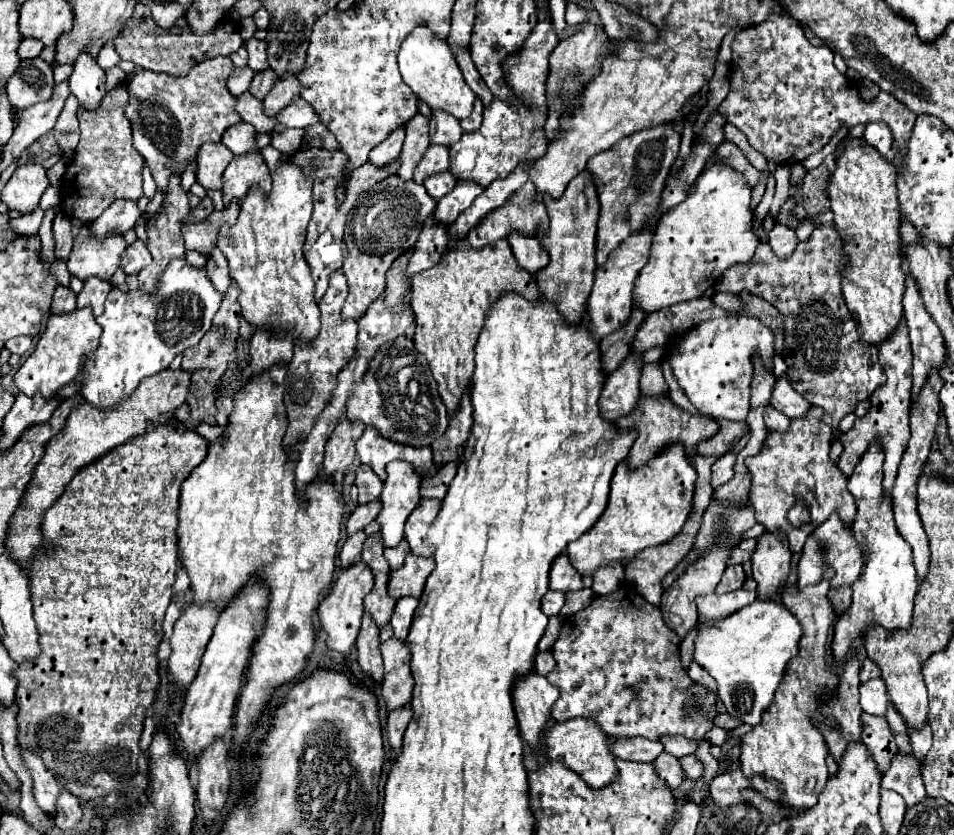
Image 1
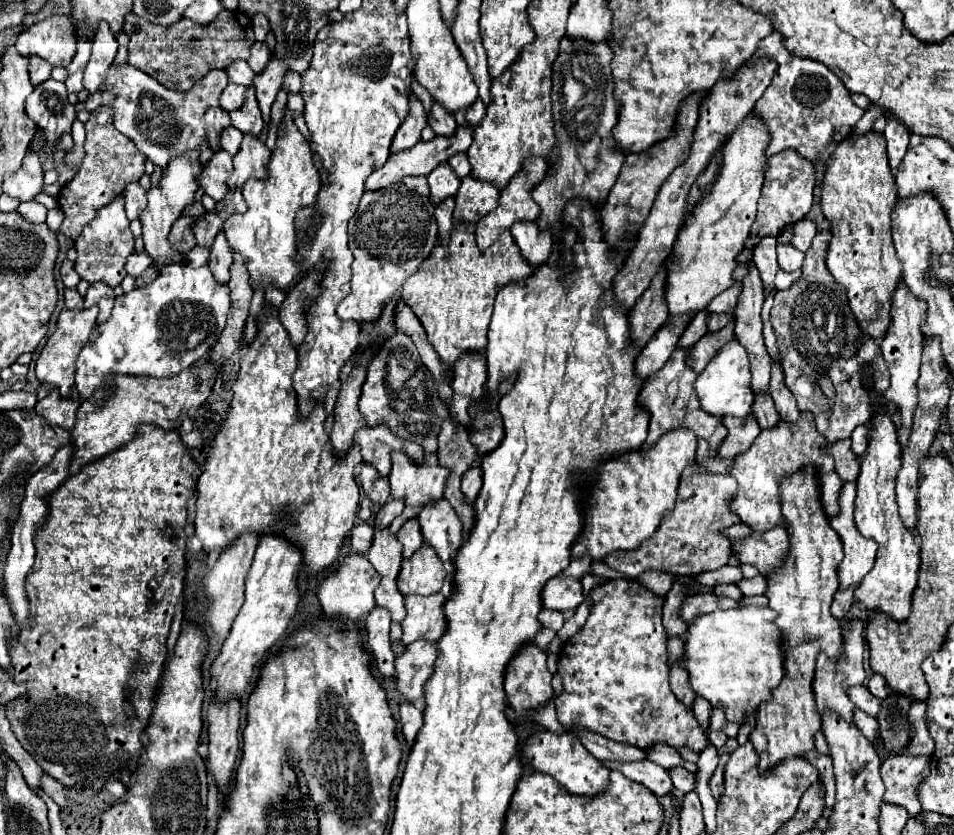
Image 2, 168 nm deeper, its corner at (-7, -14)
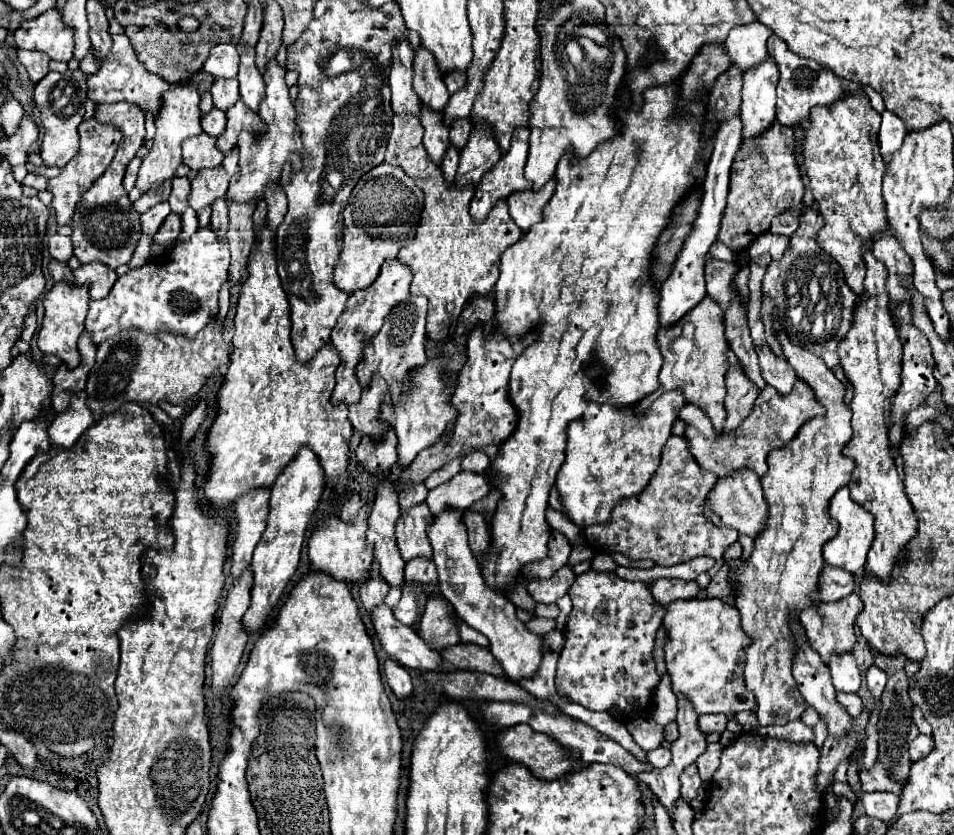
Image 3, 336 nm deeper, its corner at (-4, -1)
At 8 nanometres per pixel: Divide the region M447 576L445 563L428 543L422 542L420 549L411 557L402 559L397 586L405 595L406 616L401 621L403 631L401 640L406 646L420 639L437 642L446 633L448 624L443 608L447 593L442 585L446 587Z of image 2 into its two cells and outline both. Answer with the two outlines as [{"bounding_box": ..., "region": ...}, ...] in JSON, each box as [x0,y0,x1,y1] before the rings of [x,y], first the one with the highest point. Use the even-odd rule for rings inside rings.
[{"bounding_box":[397,542,447,596],"region":[[[422,542],[420,549],[411,557],[402,559],[397,586],[405,596],[433,595],[444,591],[442,585],[446,587],[447,576],[445,563],[438,557],[436,550]]]},{"bounding_box":[401,591,448,645],"region":[[[446,591],[433,595],[409,594],[405,596],[406,616],[401,621],[402,638],[405,645],[420,639],[437,642],[448,629],[443,611],[447,600]]]}]

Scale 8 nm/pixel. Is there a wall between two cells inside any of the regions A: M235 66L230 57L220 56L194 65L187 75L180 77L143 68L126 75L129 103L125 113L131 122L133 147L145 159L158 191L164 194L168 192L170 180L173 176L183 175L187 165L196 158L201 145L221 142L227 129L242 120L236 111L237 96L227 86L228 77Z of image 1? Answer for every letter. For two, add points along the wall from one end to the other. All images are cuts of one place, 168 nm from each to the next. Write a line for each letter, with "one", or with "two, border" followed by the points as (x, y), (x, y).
A: one

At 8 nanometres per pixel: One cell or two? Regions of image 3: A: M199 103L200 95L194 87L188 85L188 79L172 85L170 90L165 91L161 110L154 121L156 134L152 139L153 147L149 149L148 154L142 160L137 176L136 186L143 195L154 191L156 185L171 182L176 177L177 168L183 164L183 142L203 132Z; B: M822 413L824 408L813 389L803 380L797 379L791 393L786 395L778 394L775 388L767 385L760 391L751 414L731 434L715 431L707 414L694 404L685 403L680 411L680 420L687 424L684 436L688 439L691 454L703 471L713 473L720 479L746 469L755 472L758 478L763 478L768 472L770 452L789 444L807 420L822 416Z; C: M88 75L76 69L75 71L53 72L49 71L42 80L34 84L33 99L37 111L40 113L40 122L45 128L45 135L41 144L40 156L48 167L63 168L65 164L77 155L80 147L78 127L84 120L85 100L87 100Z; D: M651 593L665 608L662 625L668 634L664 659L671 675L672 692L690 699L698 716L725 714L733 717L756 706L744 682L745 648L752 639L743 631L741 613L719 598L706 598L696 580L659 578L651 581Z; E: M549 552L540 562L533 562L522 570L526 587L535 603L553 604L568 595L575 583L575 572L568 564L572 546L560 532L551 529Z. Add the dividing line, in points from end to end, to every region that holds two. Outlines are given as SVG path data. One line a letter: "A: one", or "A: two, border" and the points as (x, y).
A: one
B: one
C: one
D: two, border (703, 596), (691, 599), (679, 598), (664, 607)
E: two, border (567, 564), (564, 563), (548, 577), (534, 577), (527, 580)

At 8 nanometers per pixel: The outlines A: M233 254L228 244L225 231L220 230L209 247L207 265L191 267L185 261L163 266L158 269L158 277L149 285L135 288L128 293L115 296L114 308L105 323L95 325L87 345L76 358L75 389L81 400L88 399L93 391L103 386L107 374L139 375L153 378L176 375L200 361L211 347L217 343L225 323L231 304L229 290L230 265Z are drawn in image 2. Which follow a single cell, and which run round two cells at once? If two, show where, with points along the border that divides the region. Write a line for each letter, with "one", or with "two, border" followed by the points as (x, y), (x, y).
A: two, border (208, 264), (208, 268), (214, 277), (226, 282)

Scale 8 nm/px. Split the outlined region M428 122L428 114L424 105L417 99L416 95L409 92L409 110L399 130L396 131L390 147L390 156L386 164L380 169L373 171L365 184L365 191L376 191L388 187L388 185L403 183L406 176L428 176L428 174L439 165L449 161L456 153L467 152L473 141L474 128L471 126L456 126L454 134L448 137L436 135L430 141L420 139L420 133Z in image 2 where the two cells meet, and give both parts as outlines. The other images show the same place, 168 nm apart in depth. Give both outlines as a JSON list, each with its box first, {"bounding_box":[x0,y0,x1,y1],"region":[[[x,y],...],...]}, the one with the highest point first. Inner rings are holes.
[{"bounding_box":[390,92,428,153],"region":[[[409,92],[409,110],[399,130],[396,131],[392,140],[390,151],[396,153],[403,149],[414,147],[420,139],[420,133],[428,122],[428,114],[424,105],[417,99],[416,95]]]},{"bounding_box":[365,125,474,191],"region":[[[457,125],[454,134],[448,137],[436,135],[430,141],[418,141],[414,147],[396,153],[390,152],[386,164],[368,176],[365,191],[376,191],[388,185],[403,183],[406,176],[428,176],[439,163],[449,161],[456,153],[467,152],[473,141],[473,132],[474,128],[471,126]]]}]

